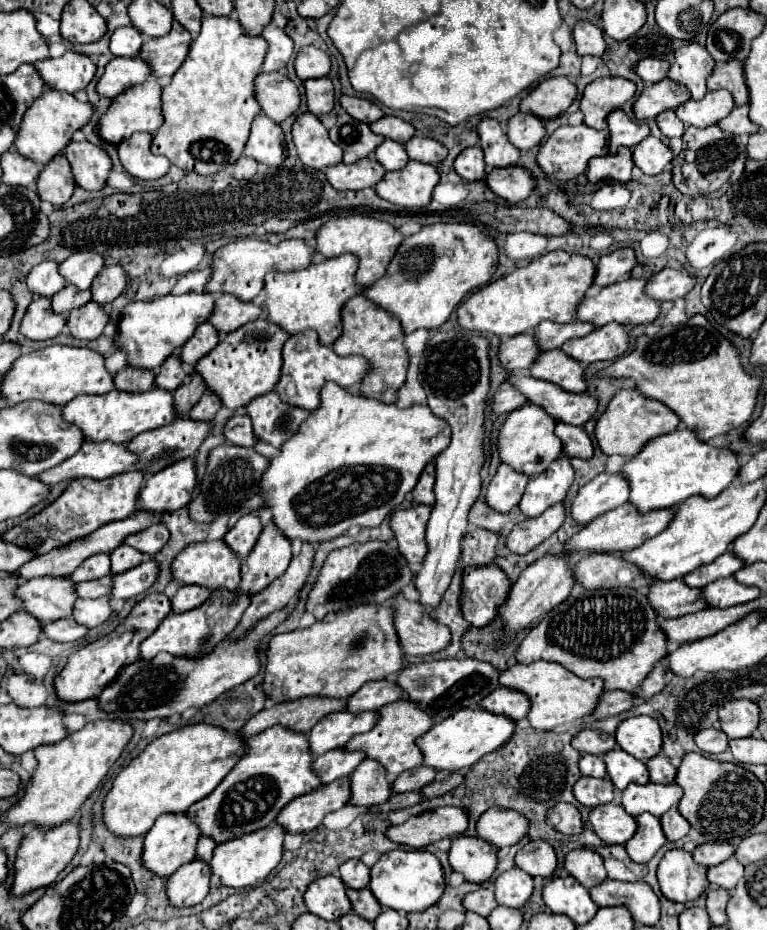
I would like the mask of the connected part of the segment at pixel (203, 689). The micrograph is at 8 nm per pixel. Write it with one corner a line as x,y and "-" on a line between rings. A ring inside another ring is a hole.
287,604
283,610
261,618
243,638
225,638
213,648
213,652
201,658
173,656
161,652
153,660
137,660
121,668
117,678
101,692
99,704
107,712
115,714
115,718
119,720
151,720
157,716
169,718
173,714
183,714
191,708
199,708
259,672
259,642
263,640
263,636
271,634
281,622
285,622
293,608
295,604

